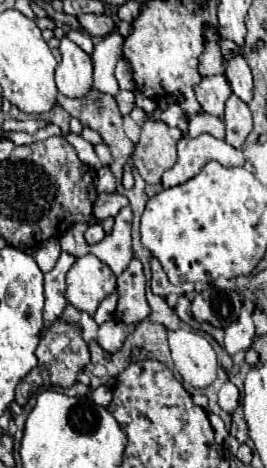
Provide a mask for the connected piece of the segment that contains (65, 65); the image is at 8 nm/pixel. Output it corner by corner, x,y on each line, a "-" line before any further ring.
69,37
61,39
59,51
63,59
55,69
57,89
67,97
83,97
91,89
93,65
89,55
79,45
75,45

